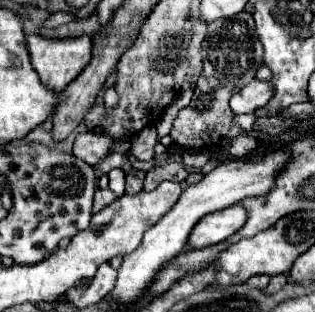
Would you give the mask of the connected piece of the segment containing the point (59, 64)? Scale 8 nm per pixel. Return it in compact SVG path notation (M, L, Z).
M27 36L31 64L37 70L41 82L53 88L53 92L63 92L65 86L91 62L91 38L63 38L51 40L43 36Z

